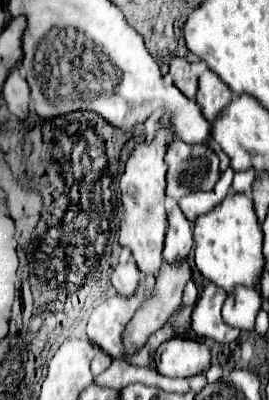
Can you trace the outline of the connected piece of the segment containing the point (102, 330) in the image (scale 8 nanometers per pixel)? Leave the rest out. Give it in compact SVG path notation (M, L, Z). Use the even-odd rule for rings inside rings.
M145 278L137 294L133 294L131 298L113 296L113 298L107 298L103 304L99 304L87 322L87 334L91 342L97 344L109 356L121 358L123 356L121 334L125 330L125 324L131 320L135 310L143 304L143 288L153 284L155 284L155 278Z

